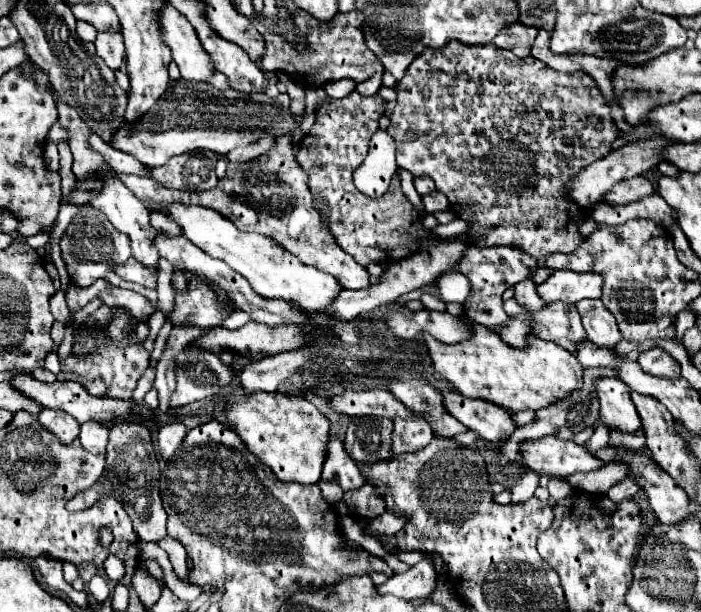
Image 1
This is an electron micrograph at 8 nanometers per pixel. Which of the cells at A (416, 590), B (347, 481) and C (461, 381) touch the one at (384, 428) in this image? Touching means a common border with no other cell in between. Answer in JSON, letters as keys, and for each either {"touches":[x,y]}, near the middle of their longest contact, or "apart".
{"A":"apart","B":{"touches":[349,454]},"C":"apart"}

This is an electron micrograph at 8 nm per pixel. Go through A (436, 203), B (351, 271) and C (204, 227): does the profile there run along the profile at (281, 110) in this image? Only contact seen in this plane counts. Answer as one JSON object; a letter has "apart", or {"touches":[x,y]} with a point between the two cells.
{"A":"apart","B":{"touches":[291,139]},"C":"apart"}

